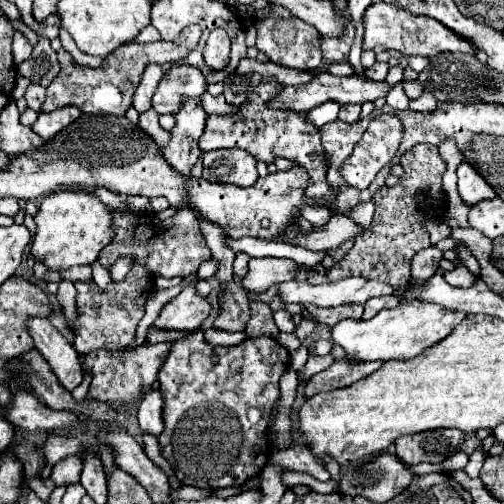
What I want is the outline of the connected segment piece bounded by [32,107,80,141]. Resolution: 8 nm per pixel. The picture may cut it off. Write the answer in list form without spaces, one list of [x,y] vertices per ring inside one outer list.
[[[62,107],[52,113],[40,113],[38,121],[32,125],[32,129],[44,139],[50,141],[50,137],[56,137],[66,125],[76,121],[80,117],[80,111],[76,107]]]

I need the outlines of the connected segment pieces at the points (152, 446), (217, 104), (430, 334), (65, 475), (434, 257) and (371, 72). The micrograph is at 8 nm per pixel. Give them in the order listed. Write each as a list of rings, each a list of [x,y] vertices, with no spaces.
[[[144,435],[144,451],[146,451],[146,455],[158,465],[158,467],[162,467],[164,471],[166,471],[166,475],[172,476],[174,475],[174,469],[172,469],[172,465],[170,463],[166,463],[166,457],[162,457],[162,451],[160,451],[160,443],[158,443],[158,439],[156,437],[150,437],[150,435]]]
[[[204,93],[200,99],[202,99],[202,107],[204,107],[204,111],[208,115],[212,115],[212,113],[214,115],[236,115],[238,113],[238,107],[228,105],[222,95],[220,97],[212,97],[210,93]]]
[[[404,301],[396,309],[382,309],[372,319],[342,319],[332,327],[332,341],[346,351],[348,363],[360,361],[404,361],[420,355],[426,347],[442,341],[466,315],[442,305],[424,301]]]
[[[72,455],[52,467],[50,479],[56,485],[70,485],[80,479],[80,471],[82,471],[82,459],[78,455]]]
[[[428,247],[428,249],[418,251],[412,259],[412,279],[426,281],[428,277],[432,277],[438,271],[440,259],[442,259],[442,251],[438,251],[436,247]]]
[[[376,62],[374,67],[365,70],[365,76],[373,81],[384,81],[389,71],[389,64],[385,62]]]

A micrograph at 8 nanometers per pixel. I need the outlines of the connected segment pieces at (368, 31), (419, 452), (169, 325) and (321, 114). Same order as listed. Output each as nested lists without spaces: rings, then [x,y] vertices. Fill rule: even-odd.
[[[372,3],[364,13],[364,45],[362,45],[362,49],[374,49],[378,45],[382,45],[386,49],[396,49],[404,55],[420,55],[420,57],[436,57],[446,51],[468,53],[468,55],[478,53],[474,43],[466,41],[466,37],[458,37],[452,29],[448,29],[440,21],[436,21],[432,17],[424,17],[424,15],[418,17],[418,15],[406,13],[402,7],[396,7],[392,3]]]
[[[434,429],[410,437],[398,437],[394,441],[396,455],[404,463],[442,463],[460,449],[464,433],[458,429]]]
[[[192,279],[180,295],[176,295],[154,321],[160,329],[174,329],[174,331],[194,331],[198,329],[206,317],[210,315],[210,303],[196,291],[196,279]]]
[[[328,101],[328,103],[324,103],[324,105],[316,107],[316,109],[312,109],[312,111],[306,115],[306,123],[314,125],[314,127],[322,127],[324,123],[334,121],[334,119],[338,117],[338,109],[340,109],[338,103]]]

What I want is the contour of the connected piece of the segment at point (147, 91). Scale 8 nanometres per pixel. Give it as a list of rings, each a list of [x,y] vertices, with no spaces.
[[[142,77],[136,93],[134,93],[134,101],[132,101],[132,107],[138,111],[138,113],[144,113],[146,109],[150,109],[150,99],[152,99],[152,93],[154,93],[154,87],[156,87],[156,81],[158,77]]]

